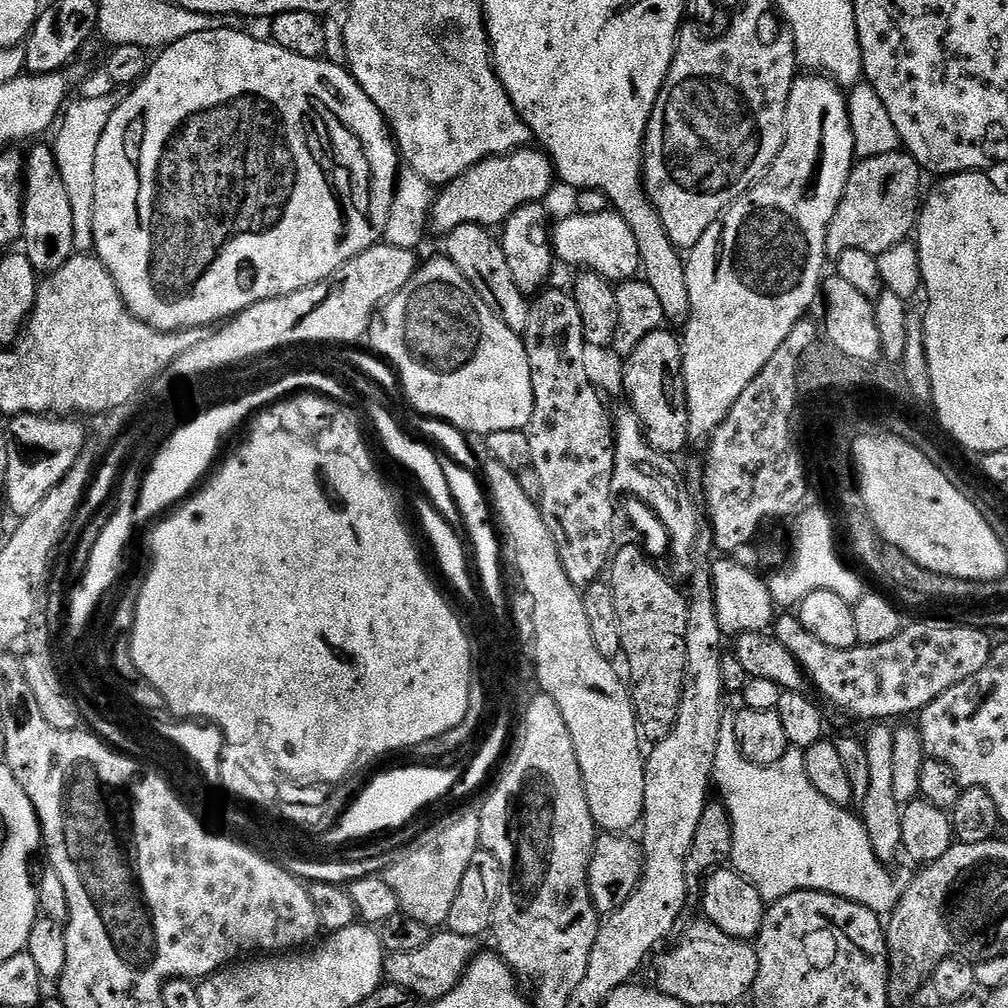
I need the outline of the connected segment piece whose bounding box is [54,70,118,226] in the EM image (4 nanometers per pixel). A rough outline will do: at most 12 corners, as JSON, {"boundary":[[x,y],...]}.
{"boundary":[[107,70],[86,77],[55,129],[77,226],[94,218],[94,154],[118,103]]}

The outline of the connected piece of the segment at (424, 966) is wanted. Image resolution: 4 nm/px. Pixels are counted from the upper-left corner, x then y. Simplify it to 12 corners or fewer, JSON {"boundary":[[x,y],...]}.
{"boundary":[[447,930],[394,952],[386,976],[421,1001],[441,1000],[478,955]]}

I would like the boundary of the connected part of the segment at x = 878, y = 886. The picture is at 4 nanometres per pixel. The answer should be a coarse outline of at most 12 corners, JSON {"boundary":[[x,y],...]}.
{"boundary":[[720,724],[714,788],[731,867],[765,902],[828,892],[900,905],[863,819],[814,790],[804,752],[740,752]]}

